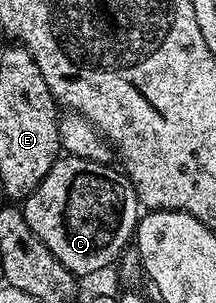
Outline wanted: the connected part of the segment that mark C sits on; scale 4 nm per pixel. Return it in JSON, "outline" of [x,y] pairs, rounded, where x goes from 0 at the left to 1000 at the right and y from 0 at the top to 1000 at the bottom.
{"outline":[[[287,512],[236,548],[236,561],[218,561],[199,601],[181,601],[171,624],[106,663],[125,746],[144,746],[199,812],[218,812],[218,825],[236,825],[236,838],[255,838],[255,851],[273,851],[273,865],[292,865],[292,878],[310,878],[310,891],[361,917],[477,894],[523,855],[528,868],[602,815],[634,762],[634,630],[574,564],[528,554],[403,521]]]}

